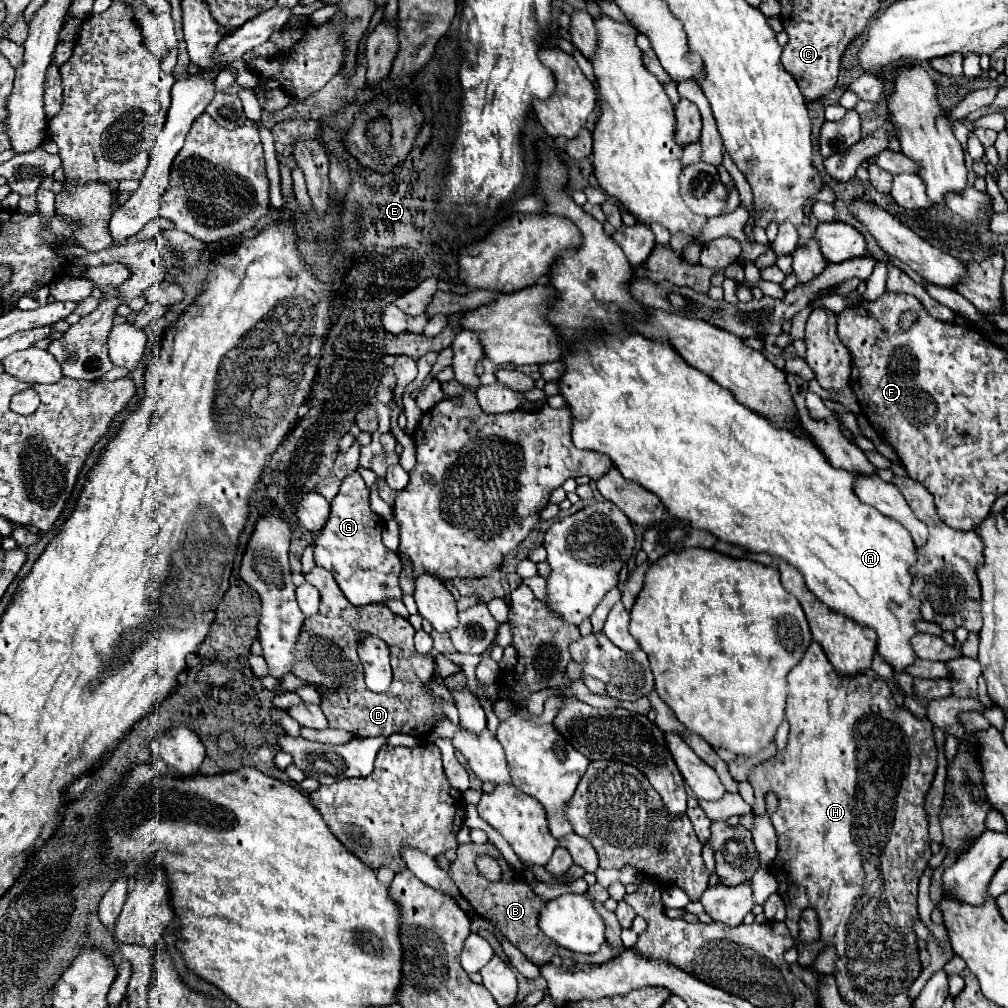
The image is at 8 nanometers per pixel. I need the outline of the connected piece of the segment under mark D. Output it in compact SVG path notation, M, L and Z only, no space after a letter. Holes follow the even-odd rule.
M312 568L310 574L306 574L306 582L310 582L318 592L320 592L320 610L314 618L306 618L304 626L300 630L298 636L298 644L296 644L296 652L294 652L294 668L292 672L296 674L296 678L318 686L320 698L322 698L322 712L328 720L330 728L342 728L346 732L350 732L352 736L390 736L394 732L404 732L410 734L414 738L426 736L430 734L430 730L434 728L438 714L434 712L434 706L440 706L440 698L438 696L430 696L424 688L424 684L432 678L434 674L434 658L432 654L418 654L414 648L414 628L408 620L404 620L402 616L396 616L390 608L382 606L382 604L372 604L368 608L352 608L352 604L348 604L348 600L342 596L338 584L332 580L330 572L324 572L324 568ZM360 634L376 634L378 638L382 638L388 648L390 648L390 664L392 664L392 684L386 692L372 692L366 688L364 680L362 680L362 668L360 662L356 662L356 646L358 646L358 638Z

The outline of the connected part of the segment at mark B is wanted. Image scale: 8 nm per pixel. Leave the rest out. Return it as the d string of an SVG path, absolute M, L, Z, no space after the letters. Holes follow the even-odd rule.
M490 842L486 844L460 844L458 850L456 850L456 860L452 862L452 868L450 868L450 878L454 880L454 884L458 886L460 894L472 904L474 912L482 918L488 918L492 924L498 926L498 930L532 962L532 964L546 964L550 962L550 958L554 954L560 954L560 956L568 956L568 952L564 948L560 948L558 944L552 944L552 940L548 940L548 936L544 936L540 932L540 926L538 926L538 912L540 908L544 906L544 900L538 898L532 888L526 884L524 876L516 870L512 870L508 866L508 862L502 858L502 854L498 852L498 848ZM478 854L490 854L492 858L496 858L502 866L502 880L500 882L488 882L484 880L478 872L476 872L476 856Z

